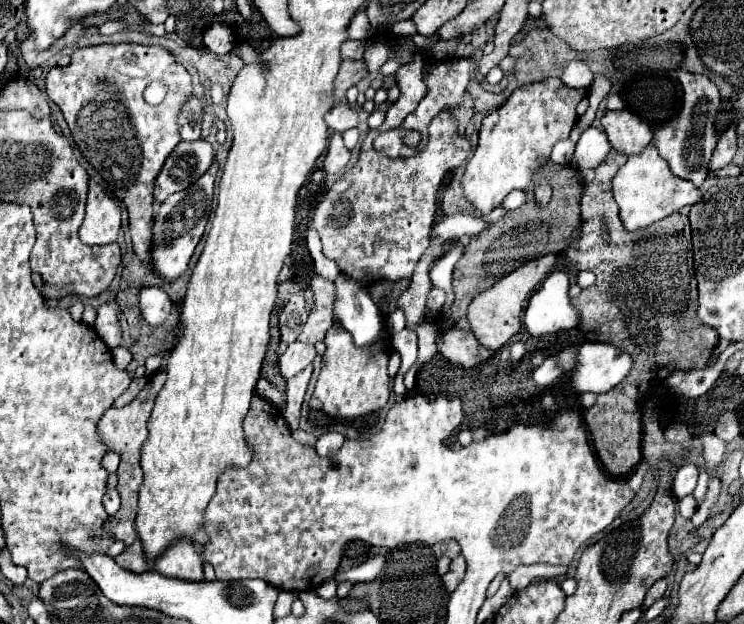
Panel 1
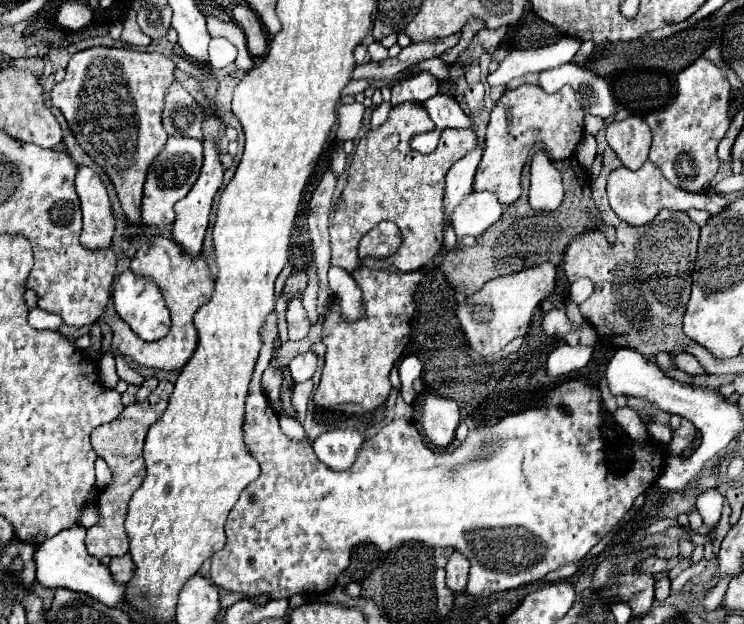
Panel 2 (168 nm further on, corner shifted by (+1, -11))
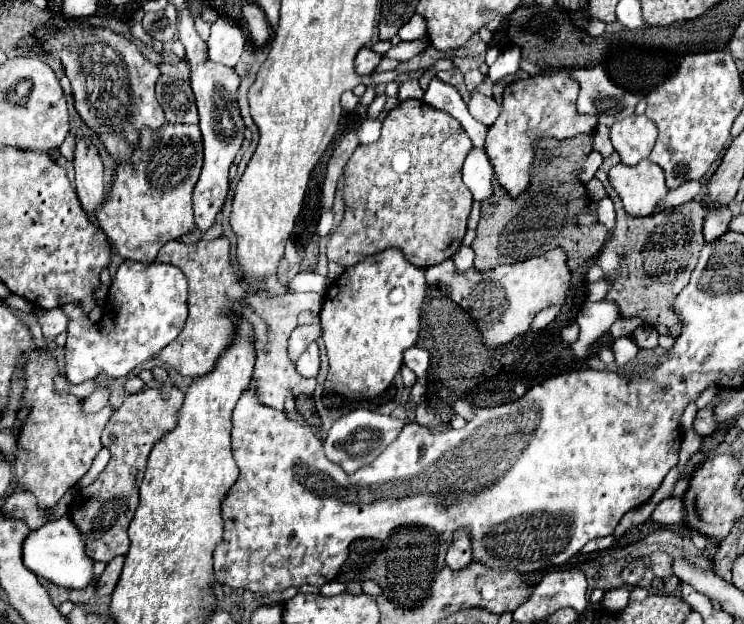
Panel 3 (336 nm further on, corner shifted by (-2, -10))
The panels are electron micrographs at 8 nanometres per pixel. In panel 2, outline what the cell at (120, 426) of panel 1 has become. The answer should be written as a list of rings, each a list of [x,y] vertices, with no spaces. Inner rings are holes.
[[[166,380],[160,382],[158,388],[146,400],[128,404],[116,420],[104,426],[98,426],[92,432],[92,446],[96,454],[104,458],[112,470],[112,482],[100,492],[98,502],[96,502],[100,520],[92,528],[88,528],[88,534],[86,534],[86,548],[96,558],[104,558],[104,556],[114,558],[114,556],[124,556],[128,552],[128,536],[124,532],[124,518],[126,518],[128,502],[132,494],[140,488],[144,480],[144,458],[142,458],[144,438],[146,438],[148,428],[164,414],[172,390],[174,390],[174,384]]]

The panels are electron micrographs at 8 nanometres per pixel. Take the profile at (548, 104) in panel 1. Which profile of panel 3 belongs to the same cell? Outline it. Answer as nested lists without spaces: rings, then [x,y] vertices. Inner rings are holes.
[[[555,71],[553,75],[539,75],[529,79],[519,79],[511,83],[503,93],[501,115],[489,127],[487,135],[487,157],[493,165],[499,185],[513,197],[529,189],[529,167],[533,163],[533,149],[539,137],[555,137],[559,141],[575,137],[577,133],[593,133],[597,117],[581,115],[575,109],[579,93],[579,83],[565,75],[565,71]]]

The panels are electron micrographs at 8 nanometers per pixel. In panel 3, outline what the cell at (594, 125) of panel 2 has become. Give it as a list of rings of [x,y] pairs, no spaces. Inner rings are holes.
[[[599,125],[599,127],[595,129],[595,133],[593,133],[593,149],[599,151],[605,159],[615,151],[613,145],[611,145],[611,141],[609,141],[609,127]]]

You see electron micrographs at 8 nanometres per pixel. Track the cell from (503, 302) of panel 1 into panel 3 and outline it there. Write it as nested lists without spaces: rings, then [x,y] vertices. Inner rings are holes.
[[[563,249],[547,251],[541,257],[531,257],[515,265],[499,265],[491,271],[475,271],[467,269],[463,273],[457,273],[453,259],[447,259],[439,265],[433,265],[425,271],[429,285],[445,285],[449,291],[449,297],[463,307],[473,321],[477,323],[485,345],[489,347],[501,347],[511,343],[517,335],[523,335],[533,317],[551,305],[559,305],[565,301],[571,275],[565,267],[567,255]]]

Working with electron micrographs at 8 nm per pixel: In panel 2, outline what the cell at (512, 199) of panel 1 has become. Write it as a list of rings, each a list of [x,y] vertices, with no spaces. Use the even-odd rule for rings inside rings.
[[[470,192],[452,212],[452,226],[456,236],[482,234],[502,216],[502,204],[490,192]]]

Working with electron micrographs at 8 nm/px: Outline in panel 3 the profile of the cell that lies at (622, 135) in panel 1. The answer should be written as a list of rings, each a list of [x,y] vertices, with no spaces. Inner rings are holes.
[[[631,115],[611,125],[611,143],[625,165],[637,165],[649,157],[657,139],[657,127],[645,115]]]

